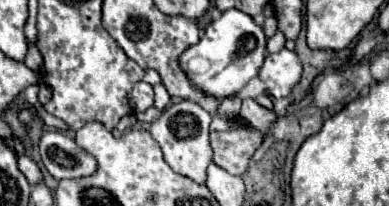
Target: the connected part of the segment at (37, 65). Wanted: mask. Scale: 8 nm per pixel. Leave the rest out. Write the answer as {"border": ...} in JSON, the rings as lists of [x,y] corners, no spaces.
{"border":[[[30,44],[30,48],[28,48],[28,56],[26,56],[24,64],[30,70],[40,70],[42,68],[42,56],[40,56],[40,52],[38,52],[38,48],[34,44]]]}

